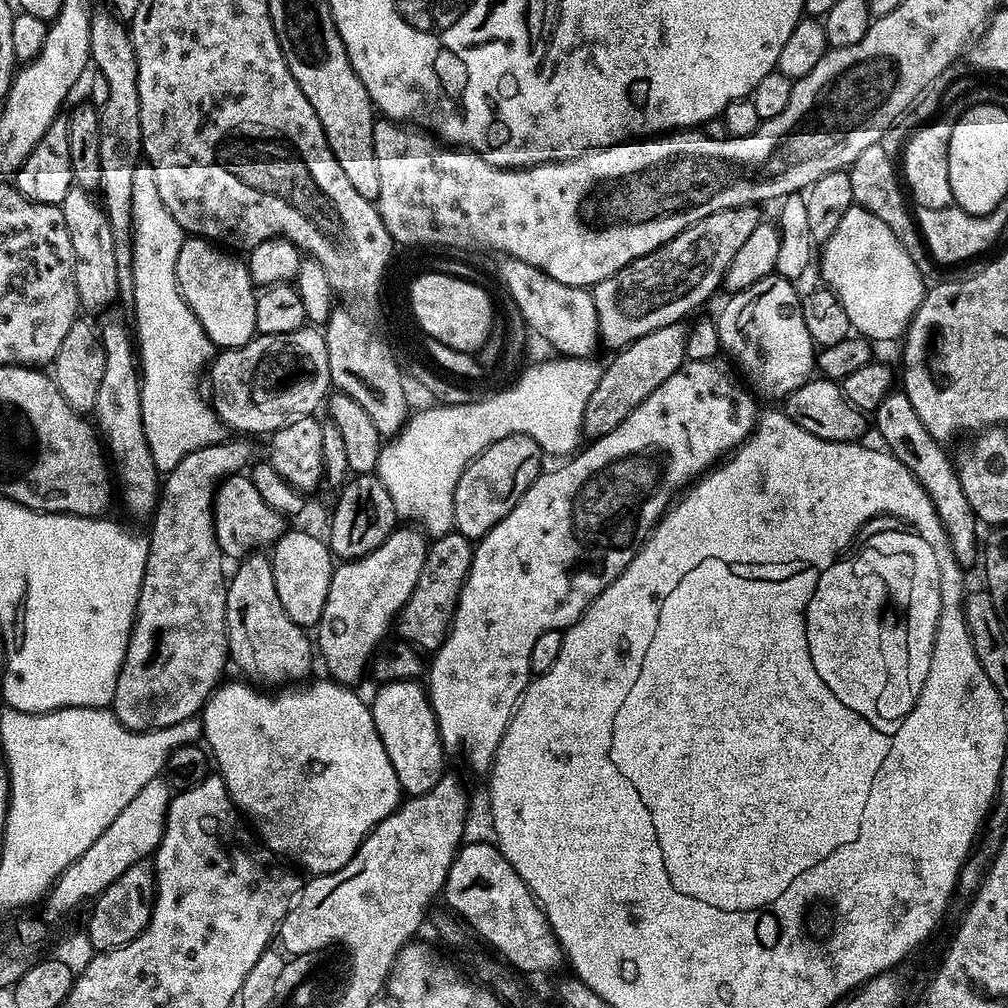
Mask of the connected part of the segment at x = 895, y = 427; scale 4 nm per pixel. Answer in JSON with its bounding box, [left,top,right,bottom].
[874,390,982,566]

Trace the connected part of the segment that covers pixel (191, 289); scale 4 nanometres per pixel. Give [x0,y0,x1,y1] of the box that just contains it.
[176,236,257,349]

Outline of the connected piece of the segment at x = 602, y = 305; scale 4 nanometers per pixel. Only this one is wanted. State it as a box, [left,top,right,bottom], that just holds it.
[591,204,762,350]

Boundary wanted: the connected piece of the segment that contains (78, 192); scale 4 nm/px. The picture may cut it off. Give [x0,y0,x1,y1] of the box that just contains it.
[59,186,118,312]

